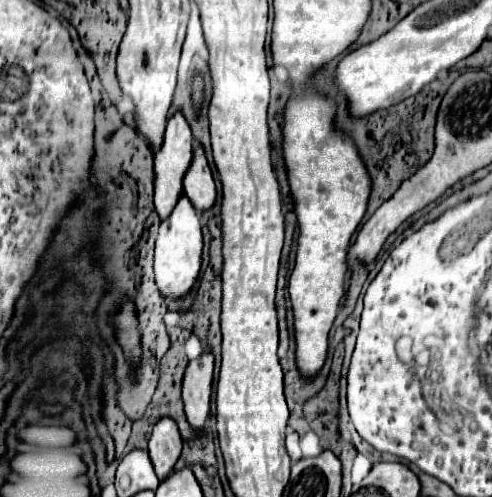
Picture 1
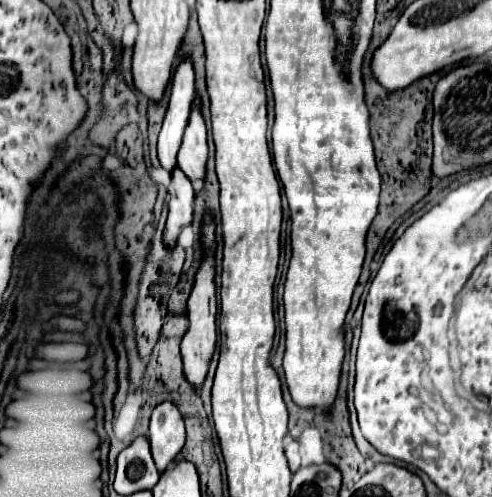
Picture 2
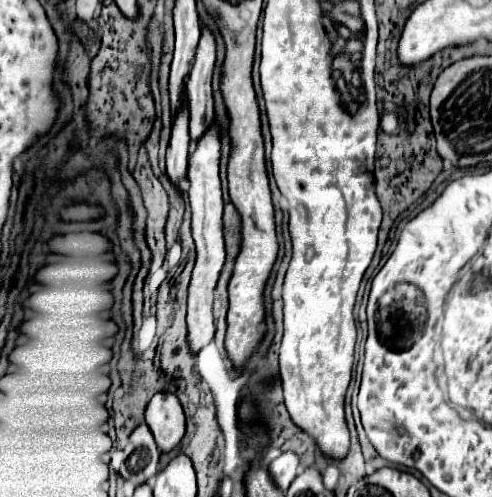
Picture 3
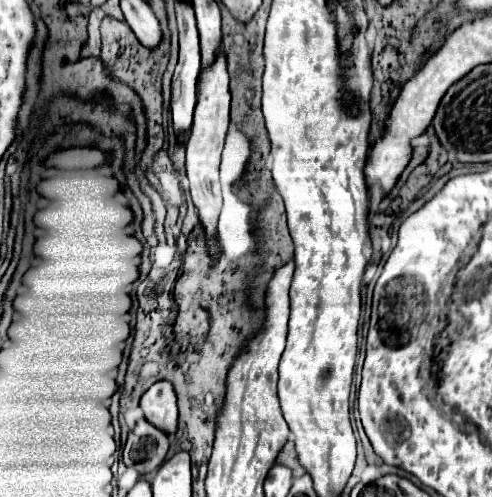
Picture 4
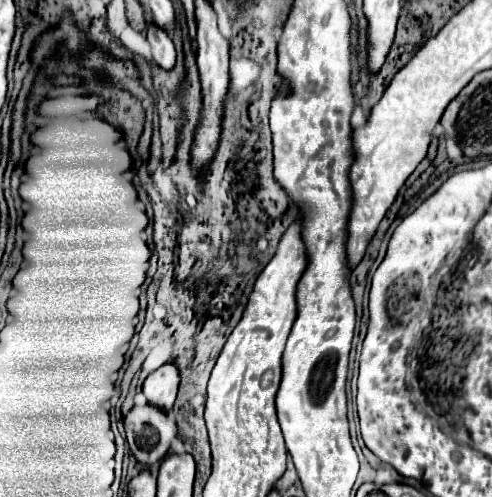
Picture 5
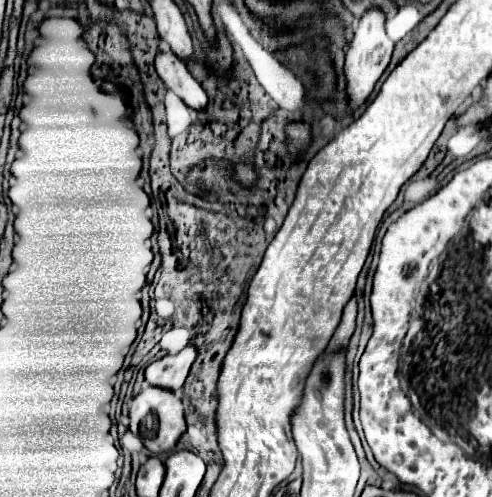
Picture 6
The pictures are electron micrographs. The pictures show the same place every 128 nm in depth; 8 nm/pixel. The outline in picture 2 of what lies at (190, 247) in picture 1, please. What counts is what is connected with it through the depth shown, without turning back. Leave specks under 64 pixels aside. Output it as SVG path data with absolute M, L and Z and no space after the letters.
M176 166L170 174L170 186L168 186L168 196L170 196L170 214L168 214L168 222L166 222L166 232L164 232L164 242L166 246L174 246L182 228L192 224L192 202L194 202L194 188L188 180L188 176L184 176L184 172Z

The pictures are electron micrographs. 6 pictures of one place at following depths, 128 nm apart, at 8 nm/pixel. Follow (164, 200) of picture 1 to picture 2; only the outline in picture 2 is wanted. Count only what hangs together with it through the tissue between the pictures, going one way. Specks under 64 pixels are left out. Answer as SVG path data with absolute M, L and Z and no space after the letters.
M186 56L174 70L170 82L170 102L158 138L158 160L166 170L172 170L172 164L176 164L176 152L180 150L180 140L188 124L194 94L194 64L192 58Z

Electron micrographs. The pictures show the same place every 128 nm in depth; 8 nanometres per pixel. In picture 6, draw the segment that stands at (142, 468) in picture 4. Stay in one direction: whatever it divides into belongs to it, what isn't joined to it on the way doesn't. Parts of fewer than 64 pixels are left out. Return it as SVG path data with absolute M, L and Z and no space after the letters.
M146 386L130 404L130 432L140 436L144 446L154 452L162 454L176 446L178 438L186 432L186 420L184 420L184 404L182 404L182 392L172 392L158 386Z

